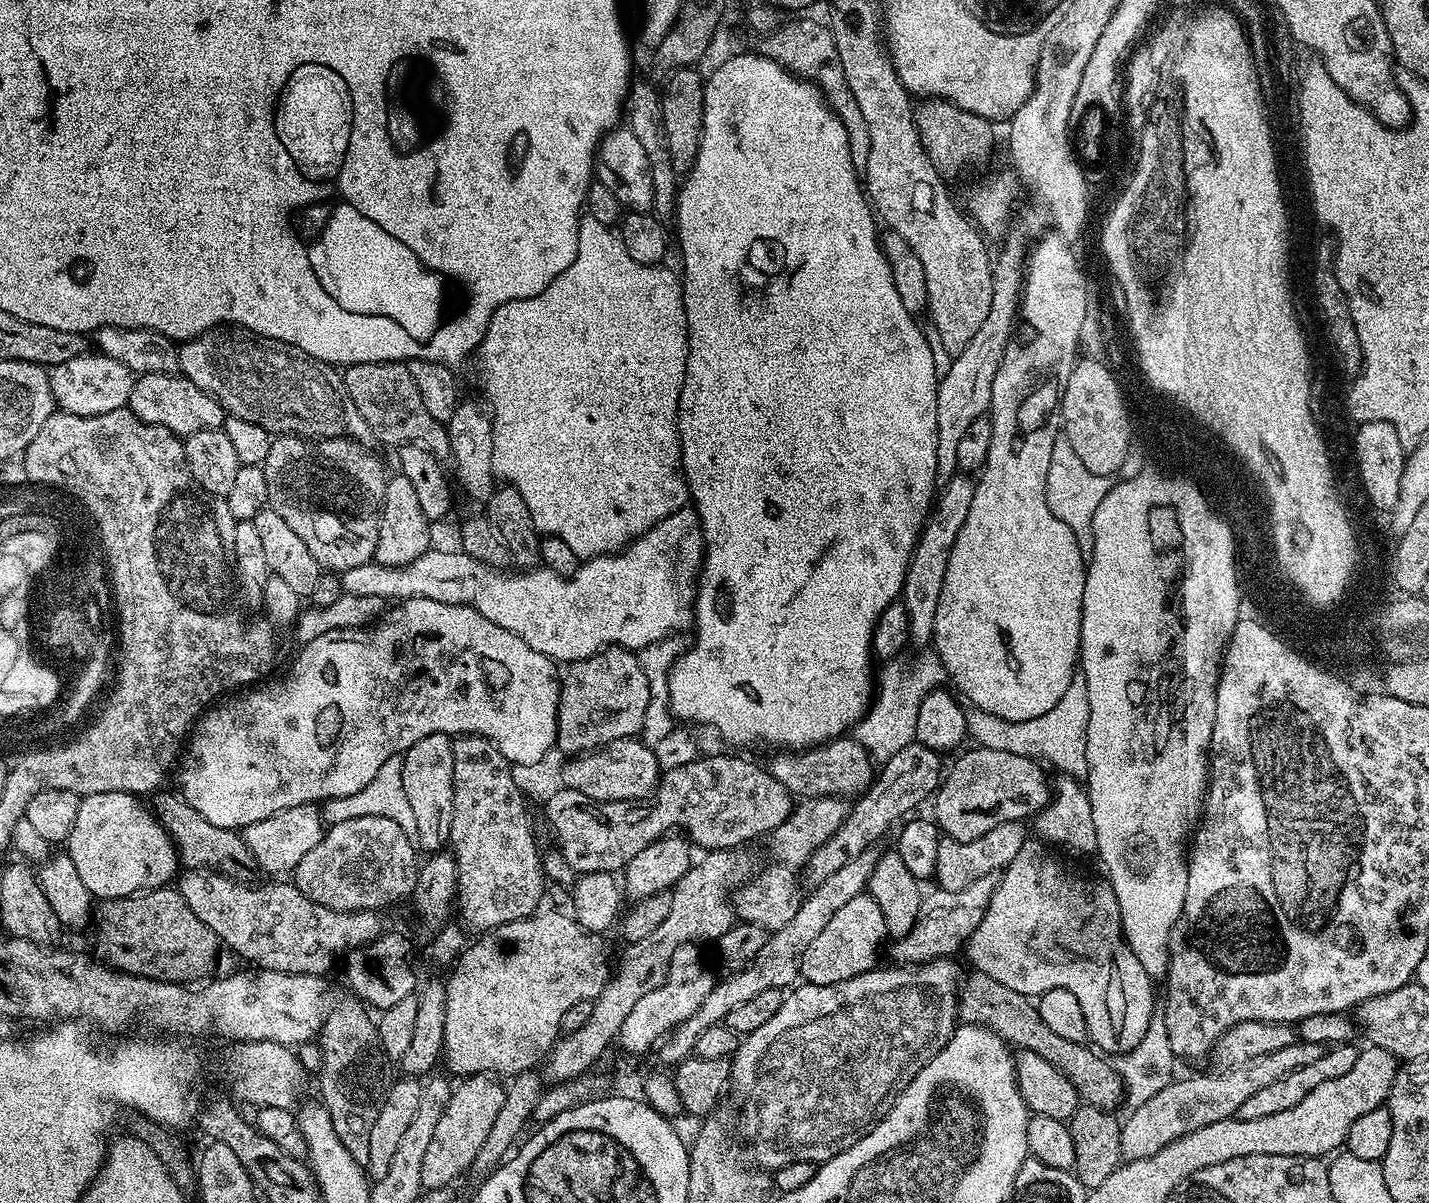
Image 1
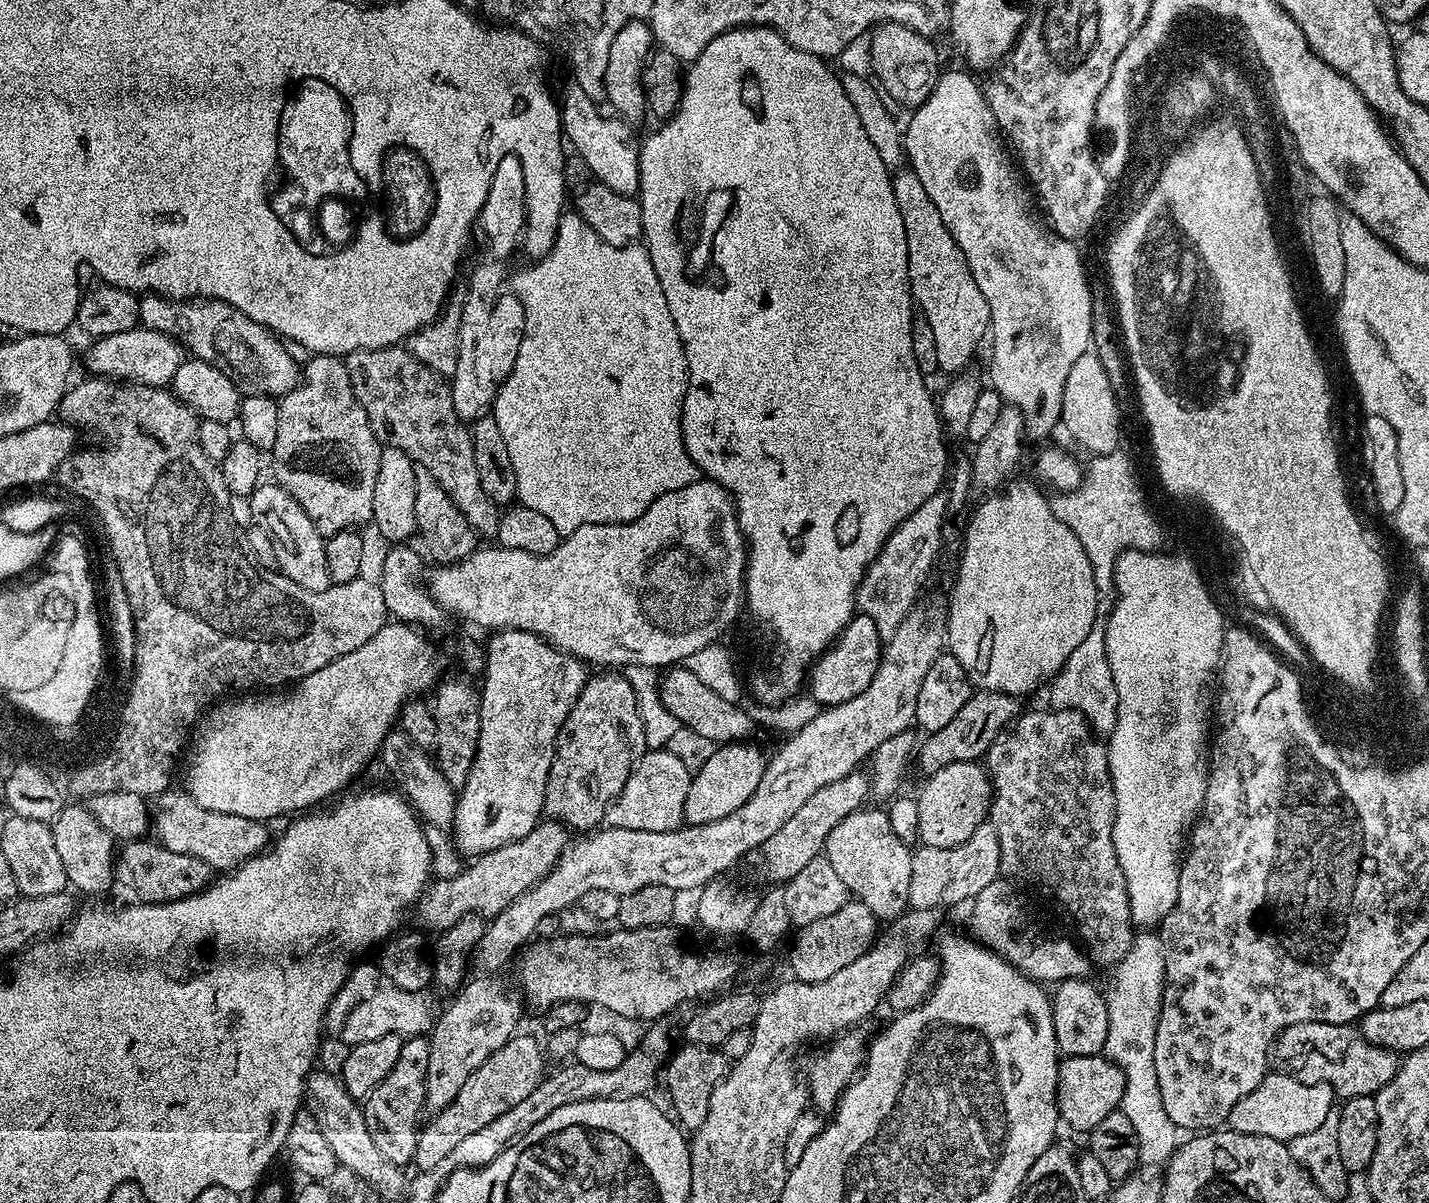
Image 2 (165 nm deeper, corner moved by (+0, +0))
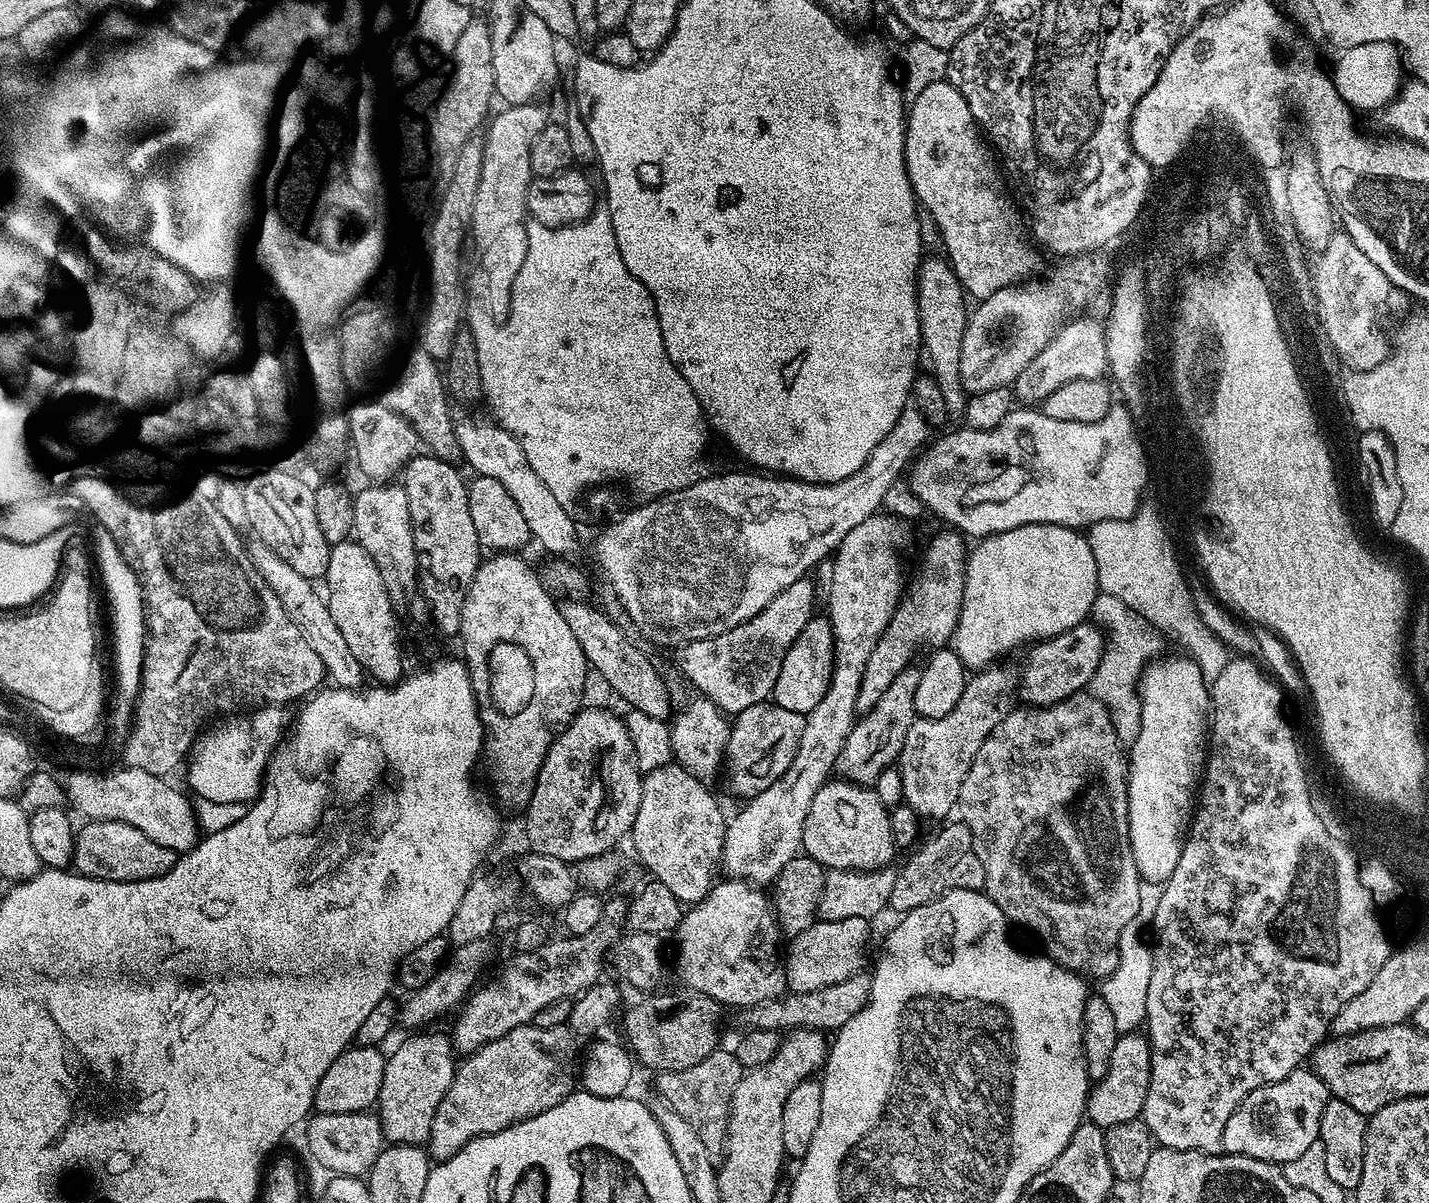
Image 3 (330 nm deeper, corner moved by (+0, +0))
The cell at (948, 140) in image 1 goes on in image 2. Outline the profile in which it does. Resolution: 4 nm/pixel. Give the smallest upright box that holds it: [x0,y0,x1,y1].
[867,20,942,110]

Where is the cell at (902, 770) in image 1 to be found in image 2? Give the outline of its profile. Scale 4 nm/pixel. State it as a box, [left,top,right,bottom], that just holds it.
[914,690,1021,777]

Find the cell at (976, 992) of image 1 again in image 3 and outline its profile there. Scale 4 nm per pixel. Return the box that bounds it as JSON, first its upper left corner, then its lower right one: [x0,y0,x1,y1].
[747,971,872,1030]

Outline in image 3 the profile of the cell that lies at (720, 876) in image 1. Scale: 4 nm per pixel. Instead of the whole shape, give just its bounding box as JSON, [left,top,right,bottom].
[835,666,920,785]

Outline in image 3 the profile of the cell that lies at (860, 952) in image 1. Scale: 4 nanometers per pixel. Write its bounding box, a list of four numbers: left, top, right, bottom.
[782,918,869,993]

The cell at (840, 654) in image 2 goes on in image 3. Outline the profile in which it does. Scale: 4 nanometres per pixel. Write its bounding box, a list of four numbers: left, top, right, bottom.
[771,618,836,714]

